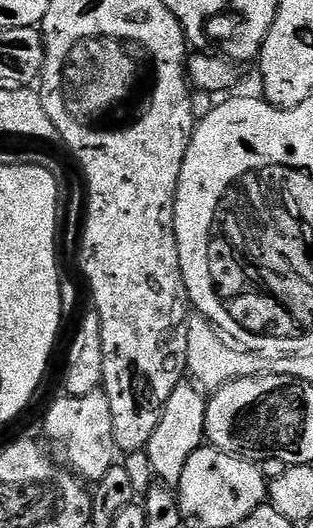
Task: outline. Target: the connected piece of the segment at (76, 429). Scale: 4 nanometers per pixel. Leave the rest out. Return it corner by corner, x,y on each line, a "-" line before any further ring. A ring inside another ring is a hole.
103,389
85,395
68,395
57,407
48,411
44,419
44,435
56,442
55,454
59,462
68,463
75,474
95,483
112,466
118,453
113,435
113,418
110,417
110,401
-
88,478
88,479
87,479

